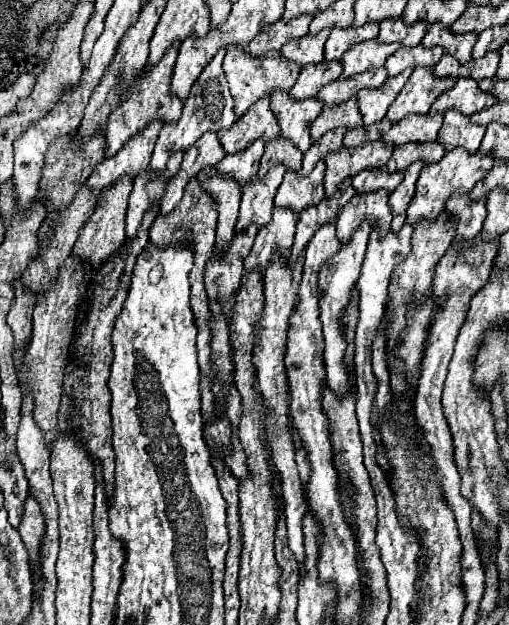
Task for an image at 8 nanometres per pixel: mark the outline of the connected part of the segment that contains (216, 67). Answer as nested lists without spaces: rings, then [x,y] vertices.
[[[218,50],[216,58],[204,68],[204,72],[200,74],[200,78],[194,82],[192,94],[190,94],[188,102],[184,104],[180,122],[176,126],[162,126],[160,136],[158,136],[158,142],[156,142],[156,148],[154,148],[154,154],[152,154],[152,160],[150,160],[150,170],[152,172],[162,174],[166,170],[168,158],[174,152],[178,152],[178,150],[186,152],[188,148],[192,148],[194,142],[204,132],[218,132],[222,128],[230,128],[236,122],[236,116],[234,116],[234,110],[232,110],[234,108],[234,100],[232,100],[232,96],[228,92],[226,78],[224,78],[224,72],[222,72],[224,54],[226,54],[226,50]]]

